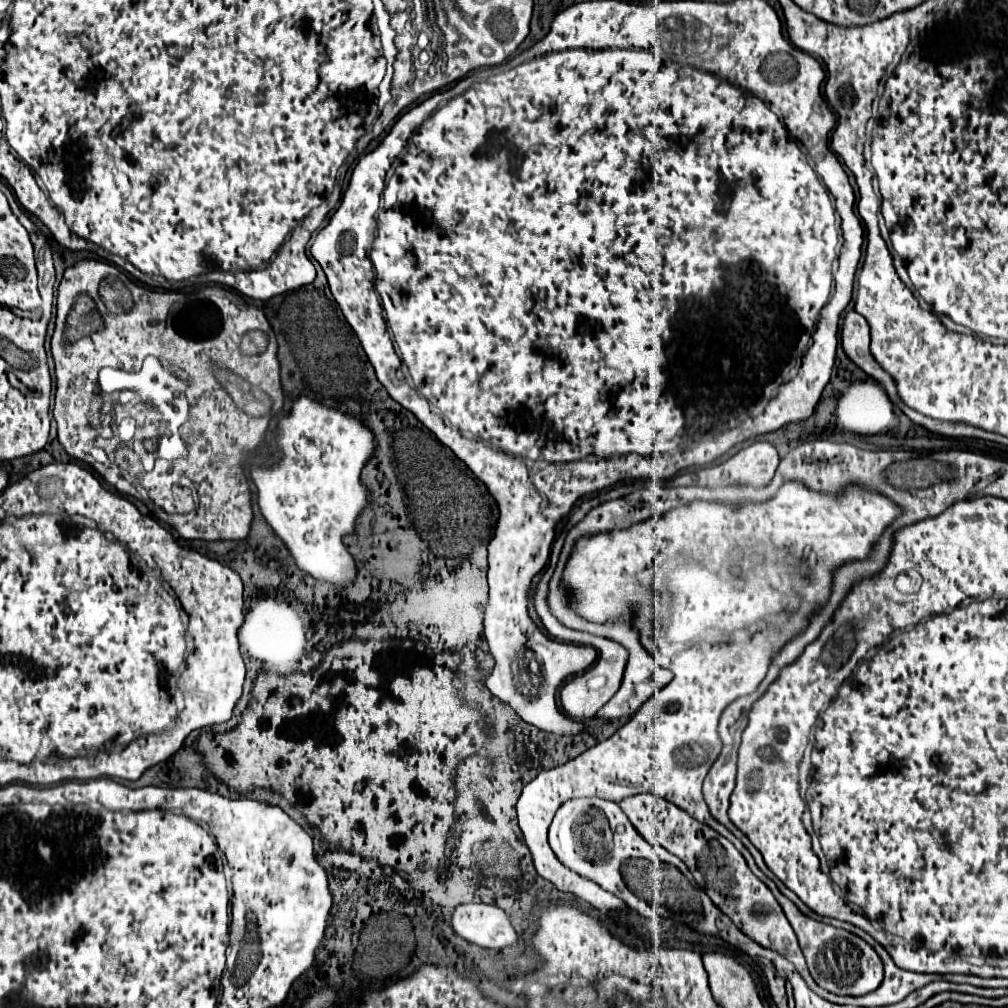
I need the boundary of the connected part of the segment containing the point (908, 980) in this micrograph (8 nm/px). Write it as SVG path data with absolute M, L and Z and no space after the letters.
M870 937L870 941L872 941L872 947L878 951L878 955L880 955L880 959L882 959L882 963L884 963L886 975L884 975L882 985L880 985L876 991L872 991L872 993L868 993L868 995L862 995L862 997L840 997L840 995L834 995L834 993L826 991L826 993L820 995L822 999L826 999L826 1001L830 1001L830 1003L840 1003L840 1005L848 1003L848 1005L862 1005L862 1007L892 1005L892 1003L902 1001L902 999L904 999L906 995L910 995L912 991L928 985L930 981L940 979L938 975L912 973L912 971L900 969L900 967L892 961L892 957L886 953L886 949L884 949L880 943L876 943L872 937Z

